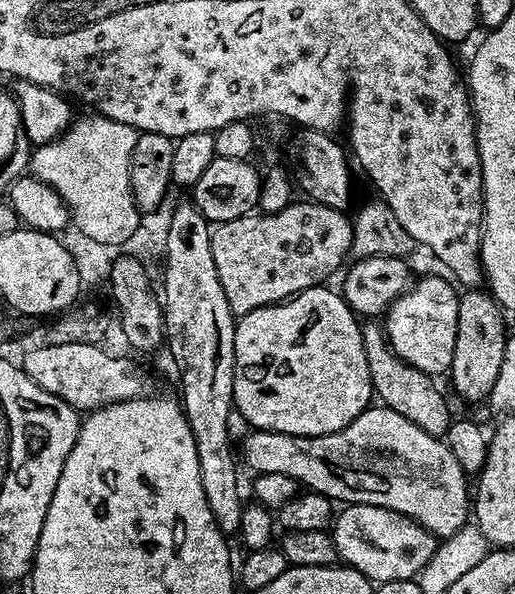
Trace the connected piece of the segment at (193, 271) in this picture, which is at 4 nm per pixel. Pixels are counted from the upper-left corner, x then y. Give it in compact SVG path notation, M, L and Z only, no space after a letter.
M191 200L179 202L170 222L170 231L166 247L162 254L164 261L164 293L162 289L162 308L164 310L164 336L166 349L172 352L172 361L180 372L180 385L184 388L182 404L184 413L192 428L192 434L198 447L198 463L202 471L202 491L206 491L206 503L210 503L210 511L216 520L216 526L225 535L236 535L240 532L242 511L245 498L240 498L240 473L236 470L238 457L232 454L232 445L228 442L228 420L234 417L232 404L232 380L234 379L234 331L237 318L230 303L226 299L226 291L222 291L222 283L218 279L218 271L214 267L214 251L212 250L212 229L210 223L198 211Z

